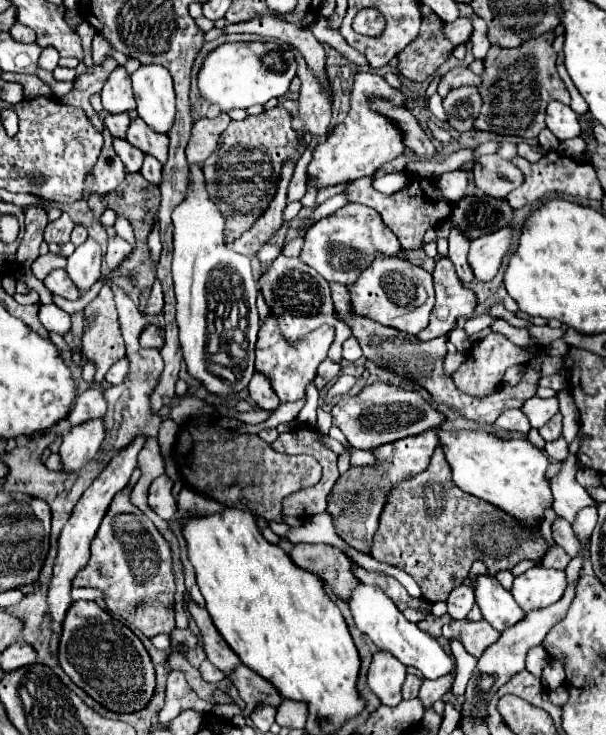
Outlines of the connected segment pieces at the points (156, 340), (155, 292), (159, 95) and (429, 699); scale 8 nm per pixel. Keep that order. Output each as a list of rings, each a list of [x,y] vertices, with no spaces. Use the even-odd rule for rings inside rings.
[[[148,324],[144,330],[142,330],[142,334],[140,334],[140,344],[144,346],[144,348],[162,348],[162,338],[160,338],[160,334],[158,334],[158,330],[156,330],[156,326],[154,324]]]
[[[156,280],[154,286],[152,286],[152,292],[150,292],[150,298],[148,298],[148,306],[142,314],[160,314],[162,312],[162,306],[164,306],[164,292],[162,292],[162,282]]]
[[[160,64],[140,66],[132,76],[138,116],[156,132],[168,132],[174,122],[174,86],[170,72]]]
[[[450,674],[442,676],[438,680],[424,680],[424,684],[420,688],[420,694],[418,694],[418,698],[422,698],[422,702],[424,702],[424,708],[432,706],[436,700],[440,700],[450,690],[452,680],[454,678]]]

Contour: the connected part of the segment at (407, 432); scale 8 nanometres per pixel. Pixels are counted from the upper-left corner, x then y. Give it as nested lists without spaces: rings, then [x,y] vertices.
[[[374,382],[370,386],[364,386],[360,394],[342,398],[336,406],[332,406],[330,412],[332,424],[342,430],[342,434],[354,448],[378,448],[382,444],[422,434],[430,428],[438,428],[442,422],[442,416],[432,406],[428,406],[416,392],[400,390],[384,382]]]

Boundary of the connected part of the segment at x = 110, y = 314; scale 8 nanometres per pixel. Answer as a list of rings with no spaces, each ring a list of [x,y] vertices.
[[[102,286],[96,302],[88,304],[84,309],[84,332],[80,354],[86,362],[92,362],[96,366],[96,374],[94,374],[96,384],[100,384],[104,380],[104,374],[108,372],[108,368],[126,354],[124,338],[122,338],[120,324],[118,324],[118,312],[116,312],[116,304],[114,304],[114,294],[112,294],[110,286]]]

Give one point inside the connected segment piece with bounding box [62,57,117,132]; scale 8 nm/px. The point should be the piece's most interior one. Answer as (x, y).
(92, 81)

